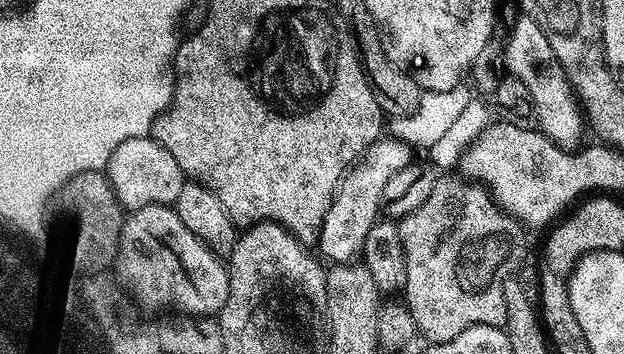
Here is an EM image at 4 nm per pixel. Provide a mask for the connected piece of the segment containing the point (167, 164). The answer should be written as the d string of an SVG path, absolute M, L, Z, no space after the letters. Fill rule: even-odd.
M149 136L123 140L123 144L116 146L109 158L107 177L122 207L129 212L144 206L173 203L187 181L179 164L175 164L175 156Z

